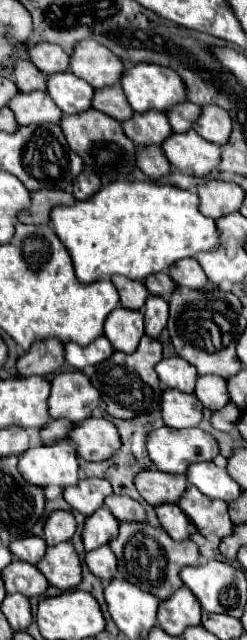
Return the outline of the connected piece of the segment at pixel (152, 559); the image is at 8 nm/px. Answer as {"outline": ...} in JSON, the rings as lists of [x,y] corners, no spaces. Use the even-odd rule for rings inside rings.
{"outline":[[[120,522],[118,536],[110,540],[110,548],[118,558],[120,576],[160,600],[166,600],[174,594],[174,590],[182,588],[178,574],[184,566],[200,564],[198,546],[192,540],[174,542],[162,528],[154,528],[148,522]]]}

